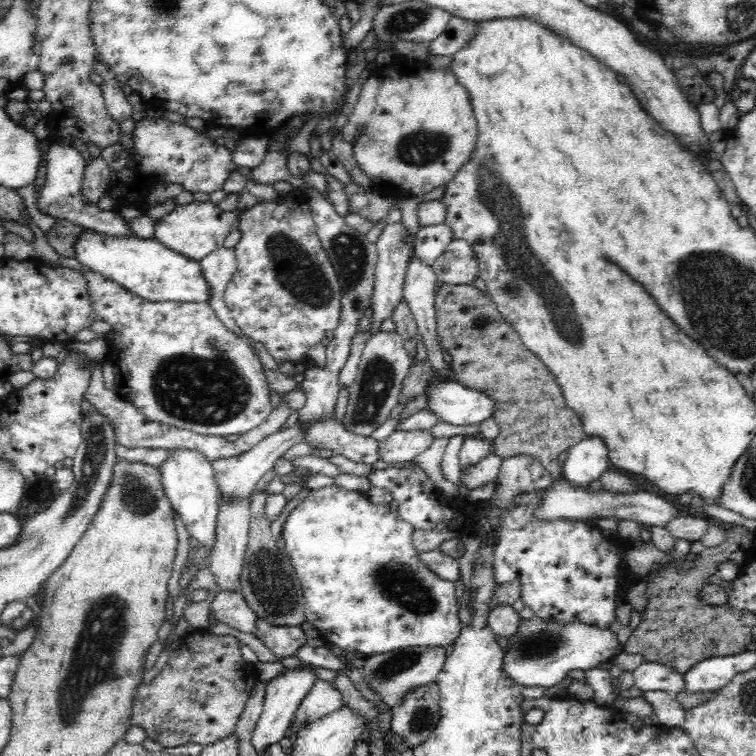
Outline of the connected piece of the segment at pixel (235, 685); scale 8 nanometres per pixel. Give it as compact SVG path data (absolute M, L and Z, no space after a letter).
M193 630L192 633L181 639L179 643L172 649L169 659L161 672L150 682L140 682L134 690L134 698L132 698L132 708L130 710L130 726L140 726L146 733L146 739L154 740L163 747L182 746L182 744L200 744L206 746L213 742L228 738L235 734L235 728L238 724L240 715L244 710L247 700L250 698L254 685L257 683L256 667L254 664L244 661L238 648L239 640L231 635L213 635L208 630Z

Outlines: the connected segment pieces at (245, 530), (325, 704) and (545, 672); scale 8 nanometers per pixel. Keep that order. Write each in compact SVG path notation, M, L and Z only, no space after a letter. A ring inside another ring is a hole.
M250 499L239 501L219 501L219 513L217 514L217 523L215 528L216 540L213 548L210 550L208 558L208 567L214 575L216 584L222 591L232 591L238 595L241 594L241 580L244 555L249 543L249 528L251 521Z
M318 680L313 684L310 692L302 699L294 720L296 720L294 732L300 722L310 723L327 714L340 710L345 705L342 693L335 684L328 681Z
M538 618L533 619L521 622L518 632L507 640L509 651L503 656L503 669L507 677L526 687L550 688L566 677L569 670L596 668L603 660L612 659L618 650L618 640L610 629L586 627L578 622L547 624Z

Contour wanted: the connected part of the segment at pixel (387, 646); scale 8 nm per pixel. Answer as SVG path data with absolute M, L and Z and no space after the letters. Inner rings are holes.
M337 485L311 490L310 495L298 507L292 509L283 524L280 544L300 579L303 595L305 596L304 614L306 622L316 628L324 641L345 651L362 652L366 657L396 649L409 649L411 646L444 648L450 645L454 646L456 639L464 628L461 625L458 608L456 607L454 583L438 578L438 576L430 572L426 565L418 561L416 549L414 549L412 541L410 541L412 531L412 525L402 520L397 512L390 511L387 505L374 505L366 499L364 494L349 492Z

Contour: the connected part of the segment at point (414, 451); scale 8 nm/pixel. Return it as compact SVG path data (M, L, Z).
M394 430L378 442L378 460L389 464L412 462L412 459L422 454L433 440L430 431Z

